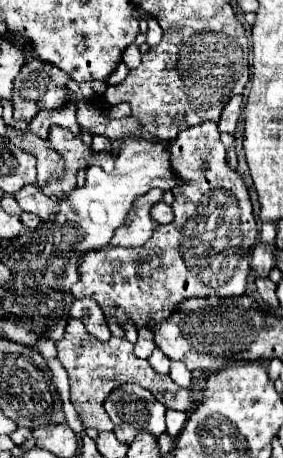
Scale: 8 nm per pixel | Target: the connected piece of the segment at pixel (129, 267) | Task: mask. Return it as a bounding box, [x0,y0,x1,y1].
[70,121,258,327]

